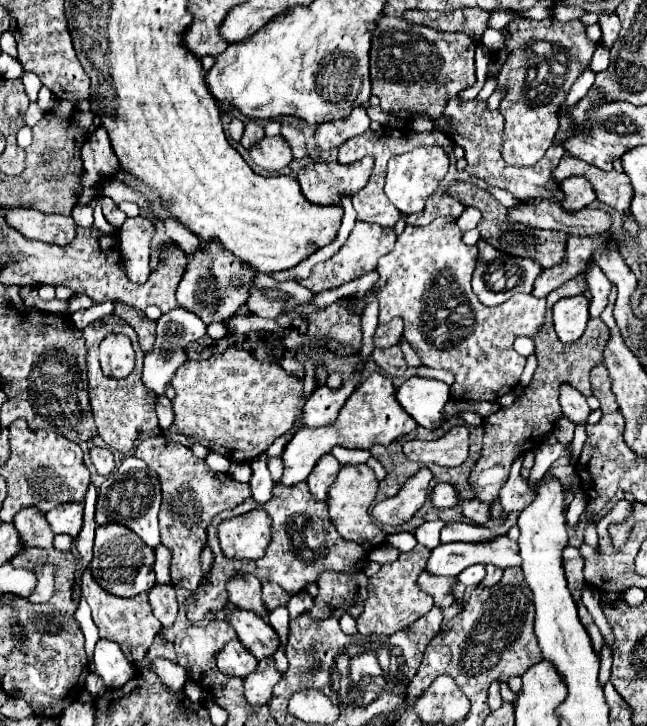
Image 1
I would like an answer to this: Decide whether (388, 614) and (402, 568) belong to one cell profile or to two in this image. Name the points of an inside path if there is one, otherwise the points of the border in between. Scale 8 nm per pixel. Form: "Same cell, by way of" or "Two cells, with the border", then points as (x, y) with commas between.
Same cell, by way of (380, 589)

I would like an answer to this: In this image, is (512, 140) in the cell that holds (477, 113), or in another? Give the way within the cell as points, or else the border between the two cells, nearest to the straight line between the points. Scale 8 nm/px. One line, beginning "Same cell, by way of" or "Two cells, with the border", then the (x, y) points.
Two cells, with the border (498, 110), (505, 118), (500, 152), (502, 158), (509, 165), (519, 167), (533, 166), (544, 157), (544, 154), (553, 145)

